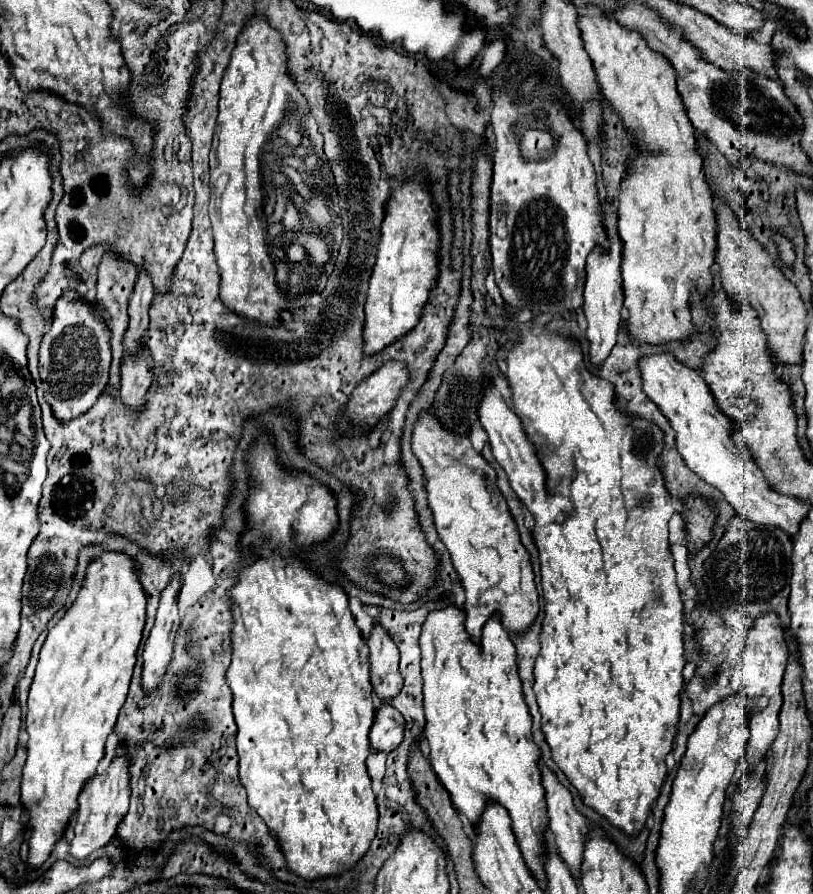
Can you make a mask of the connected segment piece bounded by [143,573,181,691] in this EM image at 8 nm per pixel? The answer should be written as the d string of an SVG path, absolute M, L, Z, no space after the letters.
M173 573L169 585L163 589L159 599L159 609L155 617L155 625L151 629L151 635L145 643L143 651L143 685L145 691L151 691L151 687L157 687L157 681L161 681L171 655L173 655L173 641L175 633L179 629L179 597L181 589L181 575Z

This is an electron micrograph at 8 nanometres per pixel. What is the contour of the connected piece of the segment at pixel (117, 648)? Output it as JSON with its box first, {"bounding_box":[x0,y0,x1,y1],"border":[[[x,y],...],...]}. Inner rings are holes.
{"bounding_box":[21,551,147,867],"border":[[[103,551],[97,559],[87,565],[83,585],[77,593],[75,603],[67,609],[61,621],[49,629],[47,639],[39,653],[37,671],[31,683],[27,701],[27,763],[23,767],[21,779],[21,801],[31,811],[29,827],[33,827],[29,839],[29,867],[41,867],[61,831],[69,823],[77,807],[77,795],[83,783],[95,775],[95,769],[105,755],[105,741],[115,727],[119,709],[123,707],[129,683],[133,677],[133,667],[137,663],[137,649],[143,639],[143,627],[147,619],[147,595],[139,581],[137,561],[119,551]]]}

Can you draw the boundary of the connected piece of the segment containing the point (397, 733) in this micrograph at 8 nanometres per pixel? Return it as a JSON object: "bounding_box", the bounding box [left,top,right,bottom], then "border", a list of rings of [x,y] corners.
{"bounding_box":[369,701,405,751],"border":[[[381,701],[375,711],[375,721],[369,731],[369,741],[373,749],[379,751],[393,751],[403,739],[405,719],[403,715],[389,703]]]}

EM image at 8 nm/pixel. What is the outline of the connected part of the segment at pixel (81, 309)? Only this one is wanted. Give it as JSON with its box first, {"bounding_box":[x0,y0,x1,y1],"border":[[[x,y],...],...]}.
{"bounding_box":[39,291,111,421],"border":[[[67,291],[55,303],[53,325],[43,335],[39,351],[39,373],[45,399],[61,421],[83,415],[105,391],[111,365],[111,329],[95,303],[85,301],[77,291]]]}

